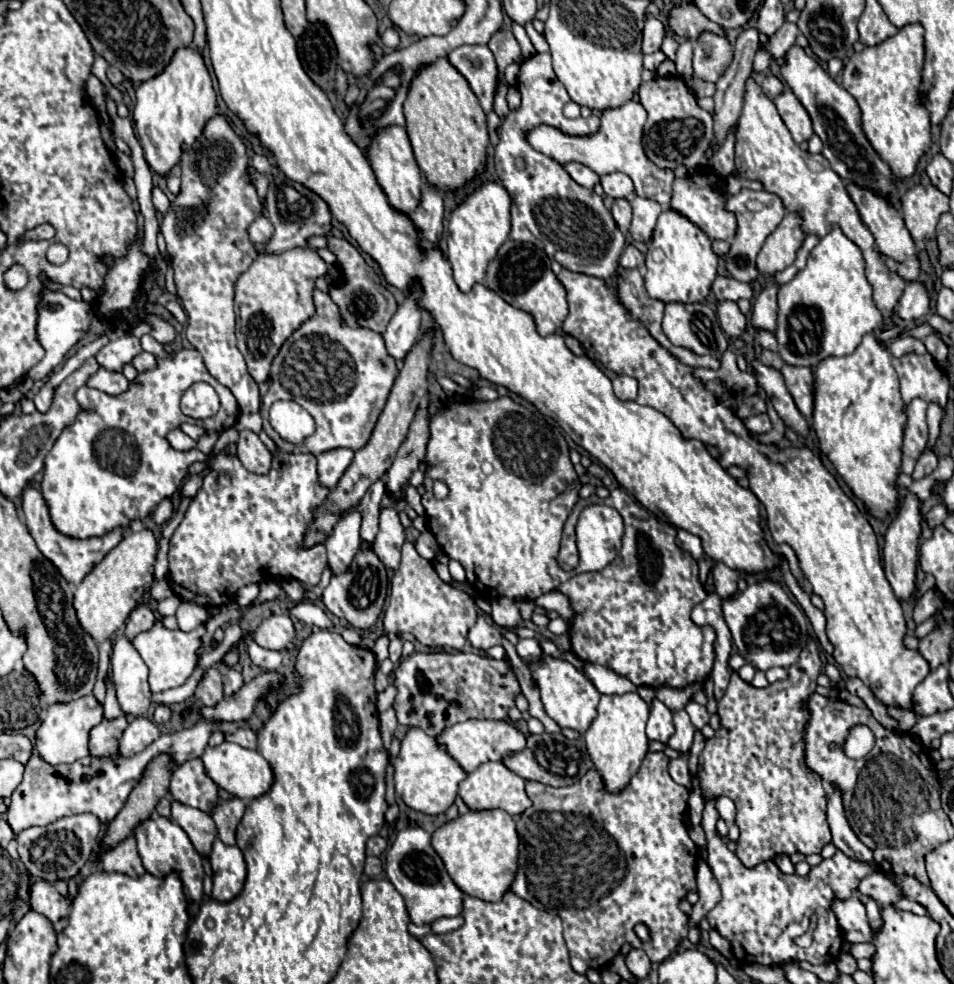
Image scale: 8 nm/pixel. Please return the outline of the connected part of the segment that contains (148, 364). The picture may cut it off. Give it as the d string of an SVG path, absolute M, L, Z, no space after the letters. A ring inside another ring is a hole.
M142 352L140 356L134 358L132 366L134 366L138 372L148 372L148 370L156 368L156 358L154 358L152 354L148 354L148 352Z

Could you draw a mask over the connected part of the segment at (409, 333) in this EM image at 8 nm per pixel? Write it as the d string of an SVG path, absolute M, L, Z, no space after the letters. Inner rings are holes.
M418 290L406 294L404 304L398 308L394 318L384 332L386 352L394 360L404 360L404 356L412 350L412 346L420 338L420 308L416 304Z

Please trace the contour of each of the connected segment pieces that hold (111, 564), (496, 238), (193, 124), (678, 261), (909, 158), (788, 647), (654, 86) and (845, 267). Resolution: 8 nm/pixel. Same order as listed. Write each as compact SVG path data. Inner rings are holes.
M150 530L140 532L128 532L122 542L106 554L106 558L92 568L84 576L84 580L76 586L72 608L76 612L76 620L80 624L80 630L100 646L108 638L114 636L114 632L124 626L132 606L142 596L144 590L152 584L152 568L156 562L156 538Z
M486 180L450 212L446 256L452 264L454 280L462 292L468 292L476 282L484 280L488 262L506 242L510 234L510 202L510 194L500 182Z
M194 48L178 50L162 74L140 84L132 114L136 136L148 166L158 176L166 178L170 170L180 164L184 146L192 148L192 144L204 134L204 124L216 116L216 92L204 66L204 58Z
M664 210L658 216L652 242L646 252L646 292L650 298L664 304L680 302L694 304L704 302L712 290L712 280L716 278L718 256L710 248L710 238L696 228L688 218L680 216L674 210Z
M906 24L894 36L884 42L856 52L842 70L842 86L848 94L854 96L862 110L862 130L874 150L884 162L890 164L896 178L908 178L914 174L920 156L930 148L930 116L918 100L918 86L922 80L924 64L924 28L922 24Z
M776 580L750 584L744 592L736 592L724 598L722 610L738 652L762 672L772 666L788 668L798 660L800 650L806 646L808 618L804 610L790 600L790 596Z
M656 76L650 82L640 84L640 102L648 112L648 122L644 126L644 152L646 156L658 166L658 168L670 168L686 166L690 170L708 166L706 150L712 144L714 132L712 132L712 116L710 112L702 110L696 104L694 94L688 90L686 82L680 76L668 76L660 78Z
M832 226L808 256L806 268L778 290L780 356L792 366L816 366L828 356L852 354L864 334L882 324L882 314L872 302L872 288L864 274L864 256L856 244Z

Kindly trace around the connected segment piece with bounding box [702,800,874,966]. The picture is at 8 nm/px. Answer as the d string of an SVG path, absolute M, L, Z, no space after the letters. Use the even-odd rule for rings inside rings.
M708 800L702 814L702 828L706 834L708 866L720 886L722 898L706 914L706 920L732 944L734 956L744 964L756 962L766 966L780 966L784 962L796 960L804 960L810 964L834 962L840 956L844 940L830 910L830 902L832 898L850 898L858 890L860 880L874 872L874 866L852 860L838 850L832 858L822 860L818 866L814 866L808 876L782 874L774 862L746 868L736 858L736 854L730 852L718 838L716 820L718 812L714 808L714 800ZM812 920L816 920L812 930L812 944L808 948L796 946L794 938L806 934Z

